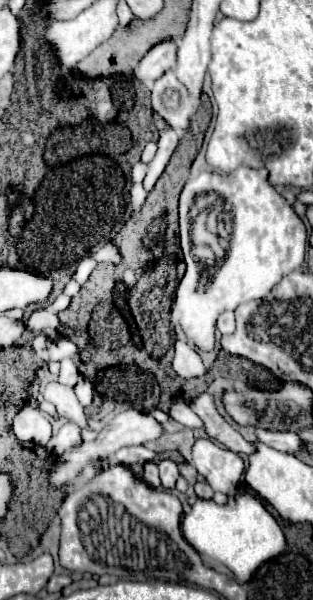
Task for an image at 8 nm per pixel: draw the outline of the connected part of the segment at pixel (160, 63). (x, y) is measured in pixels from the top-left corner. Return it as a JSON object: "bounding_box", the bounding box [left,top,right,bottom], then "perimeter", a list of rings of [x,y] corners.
{"bounding_box":[134,41,176,79],"perimeter":[[[160,41],[140,59],[134,69],[138,79],[158,79],[164,71],[168,71],[176,63],[176,43]]]}

